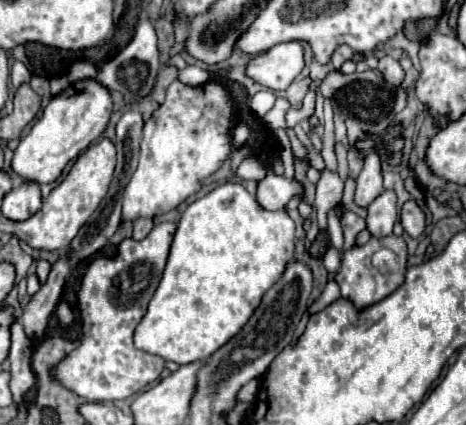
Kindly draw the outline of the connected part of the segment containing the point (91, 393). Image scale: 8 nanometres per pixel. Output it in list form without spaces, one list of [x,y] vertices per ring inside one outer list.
[[[160,223],[142,241],[124,239],[114,259],[98,257],[90,263],[78,293],[82,343],[56,367],[56,379],[86,401],[126,399],[160,377],[164,359],[136,349],[132,333],[160,283],[174,231],[174,223]]]

